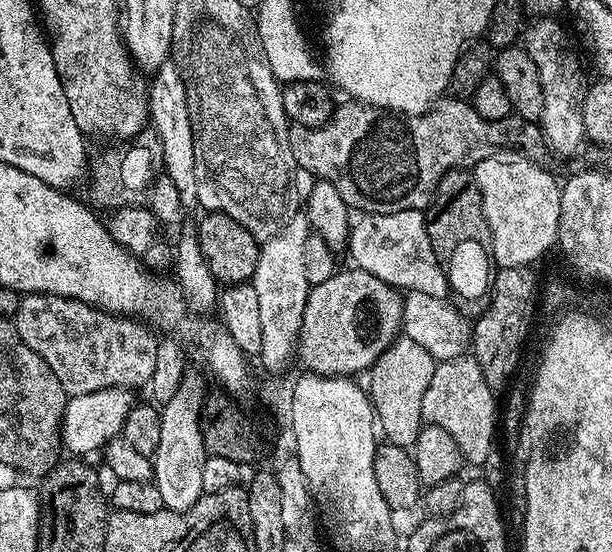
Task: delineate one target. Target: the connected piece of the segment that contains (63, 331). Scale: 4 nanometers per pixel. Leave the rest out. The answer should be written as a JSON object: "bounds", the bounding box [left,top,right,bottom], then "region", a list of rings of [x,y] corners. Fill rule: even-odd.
{"bounds":[14,292,158,396],"region":[[[29,292],[21,295],[20,305],[14,317],[14,323],[18,334],[22,338],[22,342],[26,342],[26,346],[30,346],[30,350],[34,350],[46,362],[46,366],[50,366],[50,370],[54,370],[54,374],[58,374],[58,378],[62,382],[62,386],[68,391],[69,396],[77,396],[78,394],[90,394],[98,390],[106,390],[107,388],[126,388],[136,390],[139,384],[147,385],[154,374],[154,358],[158,358],[158,336],[151,332],[149,325],[139,318],[133,318],[127,314],[117,314],[114,312],[106,312],[103,308],[95,308],[81,300],[70,300],[67,296],[47,296],[44,292]]]}

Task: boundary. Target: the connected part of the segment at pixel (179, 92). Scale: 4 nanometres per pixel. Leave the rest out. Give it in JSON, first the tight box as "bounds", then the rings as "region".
{"bounds":[148,62,198,206],"region":[[[171,62],[163,64],[158,71],[151,73],[148,85],[148,115],[151,127],[156,129],[158,138],[162,142],[163,171],[180,191],[180,201],[185,206],[195,205],[198,182],[194,178],[194,130],[186,102],[186,86],[182,82],[182,74],[178,74],[176,65]]]}

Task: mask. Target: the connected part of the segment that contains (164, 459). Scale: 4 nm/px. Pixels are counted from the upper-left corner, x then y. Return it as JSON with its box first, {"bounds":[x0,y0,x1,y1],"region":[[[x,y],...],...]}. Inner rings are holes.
{"bounds":[150,371,209,512],"region":[[[189,371],[174,393],[174,398],[163,401],[160,408],[162,418],[162,439],[158,442],[158,450],[150,457],[152,461],[153,484],[158,486],[162,494],[165,509],[185,512],[204,495],[202,486],[202,470],[206,470],[209,454],[202,442],[202,426],[200,411],[204,409],[204,380],[198,373]]]}

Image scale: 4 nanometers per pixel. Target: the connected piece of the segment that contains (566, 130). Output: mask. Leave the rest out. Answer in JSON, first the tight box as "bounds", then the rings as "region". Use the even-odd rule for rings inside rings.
{"bounds":[522,18,586,156],"region":[[[540,18],[533,28],[525,27],[522,46],[526,54],[538,66],[538,82],[542,86],[542,110],[540,111],[540,135],[546,148],[560,156],[572,156],[585,141],[582,122],[582,102],[586,91],[584,68],[580,65],[581,53],[572,49],[568,32],[556,18]]]}

